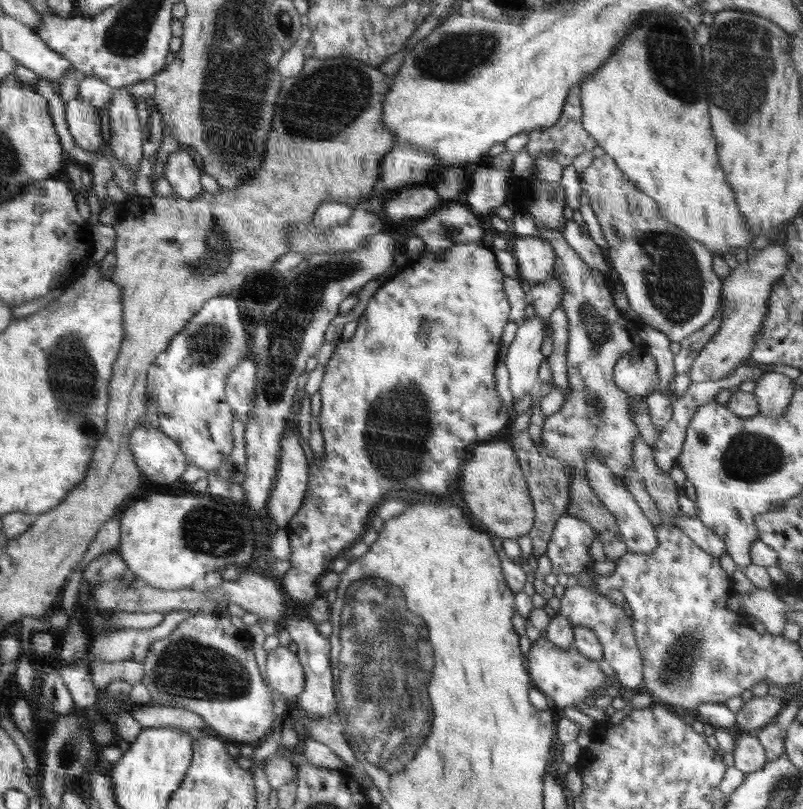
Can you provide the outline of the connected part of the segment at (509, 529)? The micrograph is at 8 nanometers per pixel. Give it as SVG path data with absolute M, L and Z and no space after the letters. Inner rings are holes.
M499 439L478 444L474 456L464 464L462 492L470 514L480 520L481 527L488 534L503 539L529 534L535 521L535 510L530 500L531 486L526 486L524 473L510 444Z

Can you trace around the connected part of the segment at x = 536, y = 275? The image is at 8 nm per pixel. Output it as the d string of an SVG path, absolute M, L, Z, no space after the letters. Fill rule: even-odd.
M518 237L512 255L516 257L521 280L538 284L554 276L554 247L542 237Z

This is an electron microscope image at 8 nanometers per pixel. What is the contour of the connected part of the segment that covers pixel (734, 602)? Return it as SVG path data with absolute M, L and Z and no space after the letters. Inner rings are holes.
M760 588L751 593L740 593L733 590L727 600L727 609L738 612L744 608L744 614L754 616L773 635L780 635L787 624L786 603L778 595L774 594L773 588Z

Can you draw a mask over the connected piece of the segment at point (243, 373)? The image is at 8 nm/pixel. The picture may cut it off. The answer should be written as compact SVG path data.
M251 358L242 359L226 377L225 401L231 406L235 420L244 425L250 422L256 384L256 363Z

